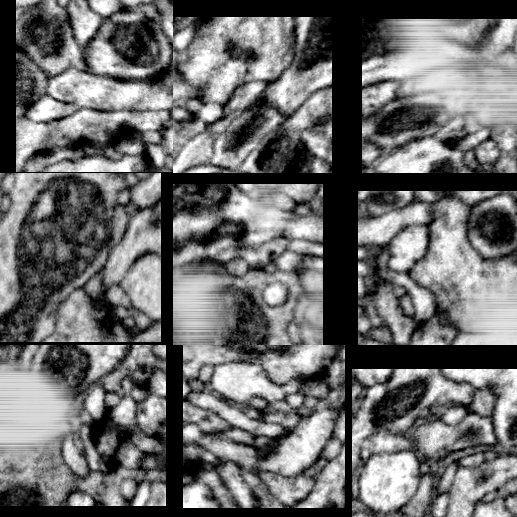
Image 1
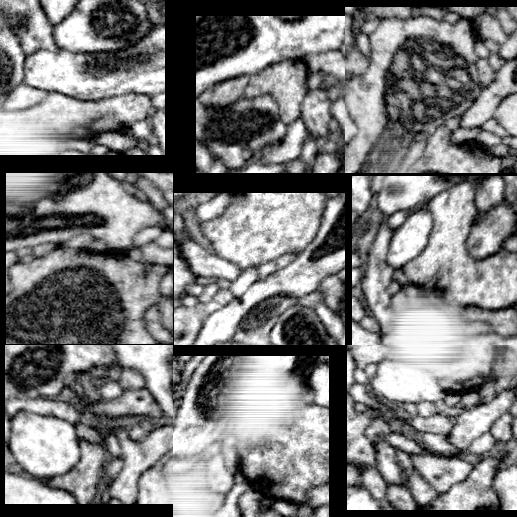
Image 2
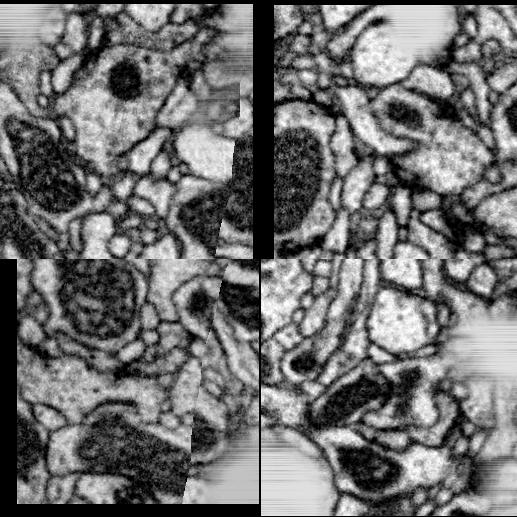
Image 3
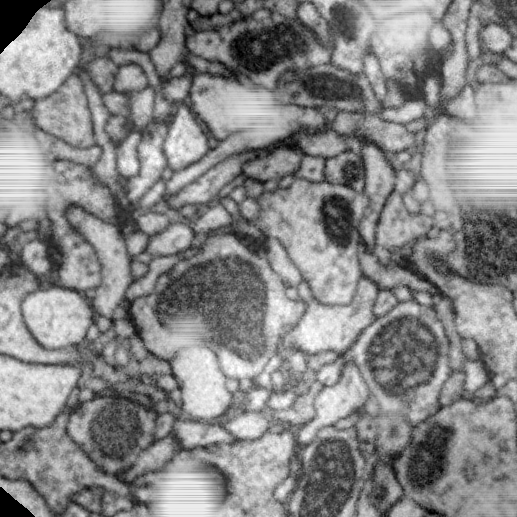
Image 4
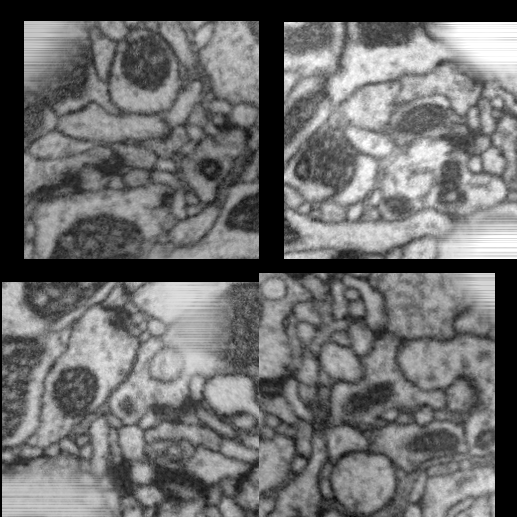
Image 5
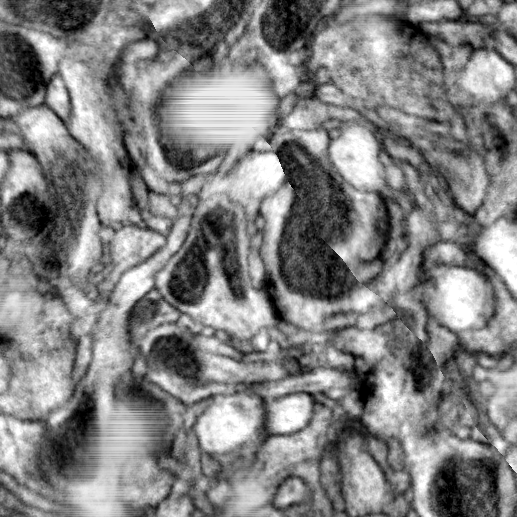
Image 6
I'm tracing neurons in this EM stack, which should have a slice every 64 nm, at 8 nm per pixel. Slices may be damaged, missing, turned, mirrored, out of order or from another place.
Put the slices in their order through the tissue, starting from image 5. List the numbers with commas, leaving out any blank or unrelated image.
5, 1, 2, 6, 3, 4

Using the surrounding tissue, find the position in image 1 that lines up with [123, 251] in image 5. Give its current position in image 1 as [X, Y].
[89, 220]

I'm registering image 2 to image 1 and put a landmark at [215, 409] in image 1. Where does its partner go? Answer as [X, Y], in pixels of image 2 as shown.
[383, 407]

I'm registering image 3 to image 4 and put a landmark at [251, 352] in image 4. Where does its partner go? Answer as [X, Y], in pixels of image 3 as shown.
[189, 211]

